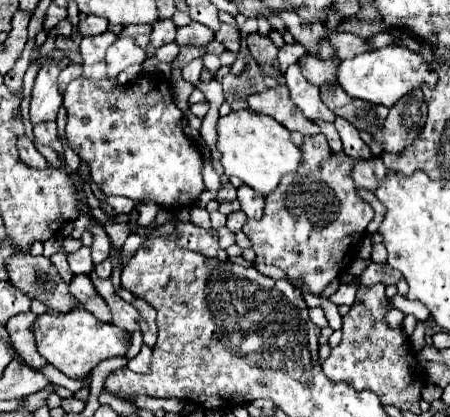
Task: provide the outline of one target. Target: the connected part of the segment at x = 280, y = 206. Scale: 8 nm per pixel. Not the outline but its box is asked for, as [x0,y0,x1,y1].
[243,134,373,294]

